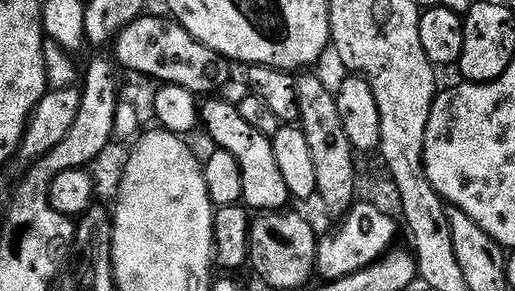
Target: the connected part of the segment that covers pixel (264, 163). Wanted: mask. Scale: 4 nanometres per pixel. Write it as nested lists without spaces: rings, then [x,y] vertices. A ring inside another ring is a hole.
[[[209,98],[209,100],[200,105],[199,108],[199,124],[205,132],[214,141],[216,147],[227,150],[239,164],[239,174],[241,175],[241,200],[249,208],[257,208],[258,213],[271,212],[281,210],[286,207],[285,203],[290,203],[291,197],[287,190],[287,182],[283,182],[283,174],[279,174],[279,165],[275,162],[275,150],[273,149],[273,141],[268,136],[259,134],[259,130],[255,130],[255,126],[251,126],[243,117],[239,115],[236,103],[228,104],[225,100],[213,100],[217,98]]]

